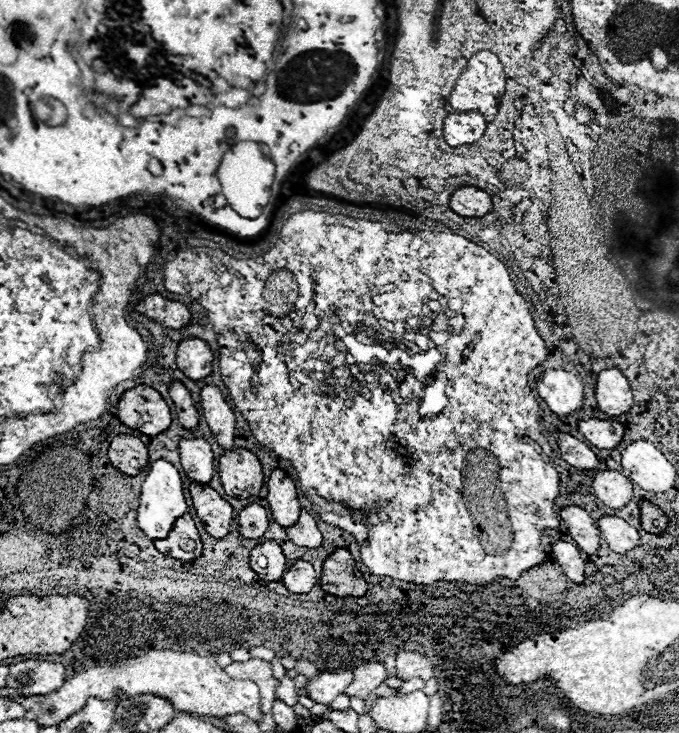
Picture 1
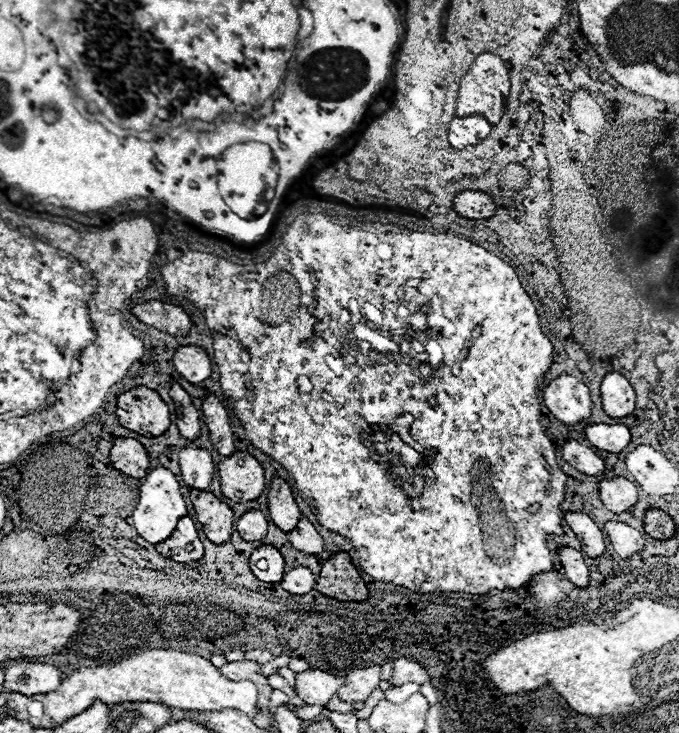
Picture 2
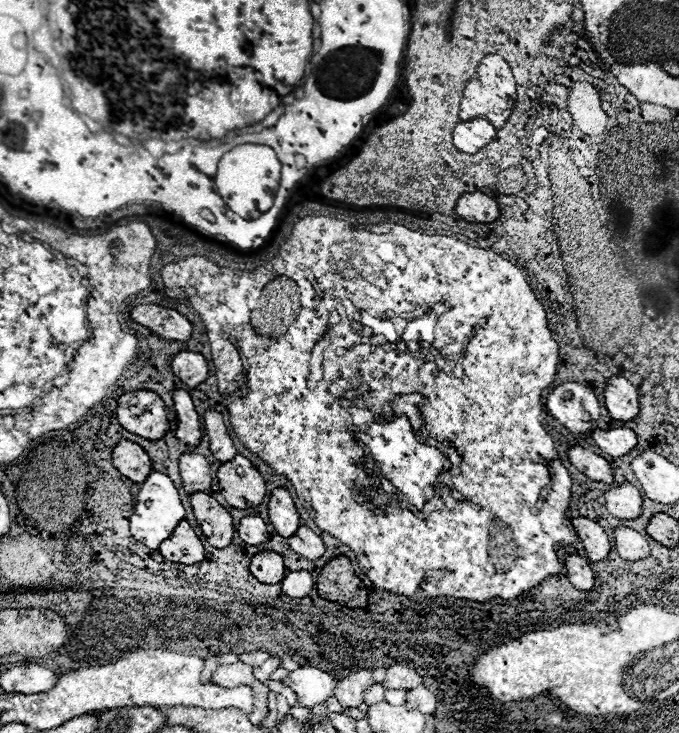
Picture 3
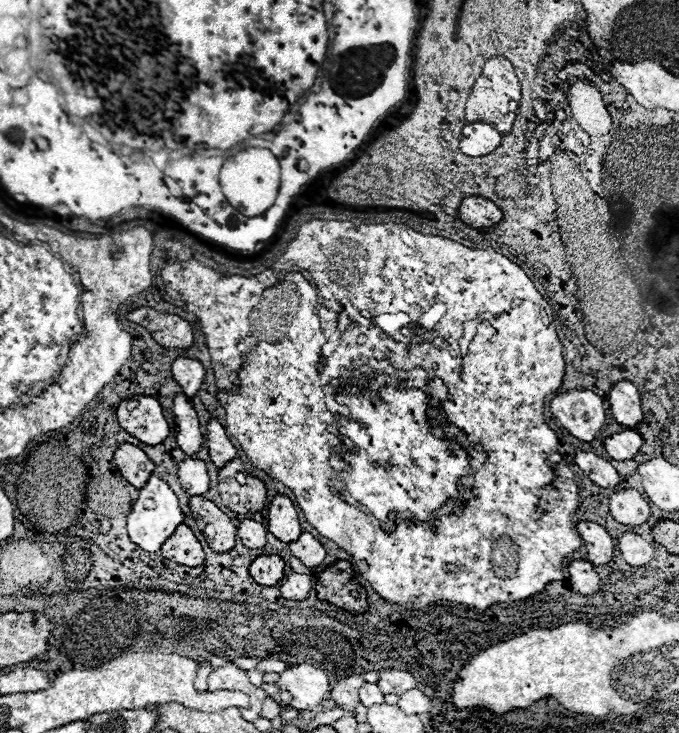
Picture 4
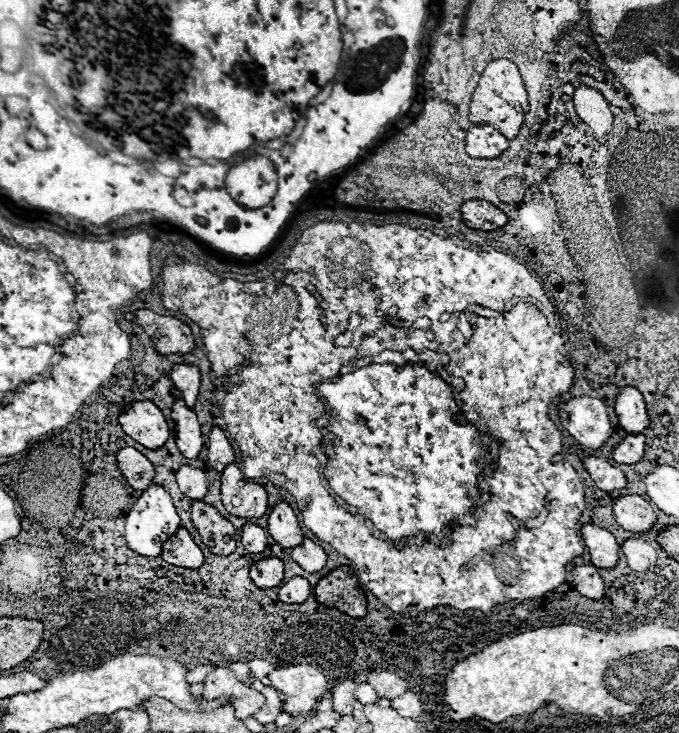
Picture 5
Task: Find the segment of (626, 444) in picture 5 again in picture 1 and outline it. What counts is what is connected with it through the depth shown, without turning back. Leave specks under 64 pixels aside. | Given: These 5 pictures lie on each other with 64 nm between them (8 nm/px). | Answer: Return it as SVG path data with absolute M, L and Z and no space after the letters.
M588 418L588 420L578 422L578 430L584 434L584 438L592 446L596 446L600 450L616 448L626 436L622 424L606 422L606 420L598 420L598 418Z

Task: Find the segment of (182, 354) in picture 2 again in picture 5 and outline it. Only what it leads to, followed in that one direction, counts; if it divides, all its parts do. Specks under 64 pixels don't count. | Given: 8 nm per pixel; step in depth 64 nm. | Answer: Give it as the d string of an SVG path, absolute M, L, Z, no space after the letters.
M176 364L170 372L170 378L174 386L180 390L182 400L186 402L188 408L194 408L200 392L200 372L196 366L186 366L186 364Z

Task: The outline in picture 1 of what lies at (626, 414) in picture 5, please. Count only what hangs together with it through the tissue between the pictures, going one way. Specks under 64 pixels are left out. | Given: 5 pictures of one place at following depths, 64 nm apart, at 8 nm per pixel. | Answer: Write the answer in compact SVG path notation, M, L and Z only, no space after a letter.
M610 368L598 374L596 400L602 412L608 416L622 416L634 406L634 394L628 378L618 370Z

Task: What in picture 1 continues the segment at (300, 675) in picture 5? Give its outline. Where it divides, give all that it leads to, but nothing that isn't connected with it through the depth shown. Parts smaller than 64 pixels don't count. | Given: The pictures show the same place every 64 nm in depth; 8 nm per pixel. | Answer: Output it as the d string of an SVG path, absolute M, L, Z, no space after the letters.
M320 672L316 678L308 678L304 690L306 696L318 704L330 704L338 694L344 692L344 686L352 682L352 672Z

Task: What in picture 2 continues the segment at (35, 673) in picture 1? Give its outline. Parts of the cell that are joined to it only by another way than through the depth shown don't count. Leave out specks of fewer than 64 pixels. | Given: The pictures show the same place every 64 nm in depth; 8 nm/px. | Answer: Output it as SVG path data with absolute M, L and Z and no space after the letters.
M18 662L4 670L4 688L24 696L46 694L60 686L62 672L42 662Z

